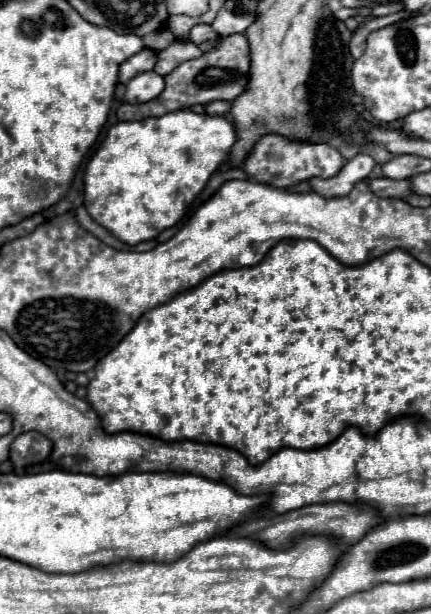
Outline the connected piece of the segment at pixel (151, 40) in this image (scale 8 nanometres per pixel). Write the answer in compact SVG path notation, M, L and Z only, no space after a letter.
M169 29L158 30L143 37L145 47L155 51L167 48L174 40L175 37Z

